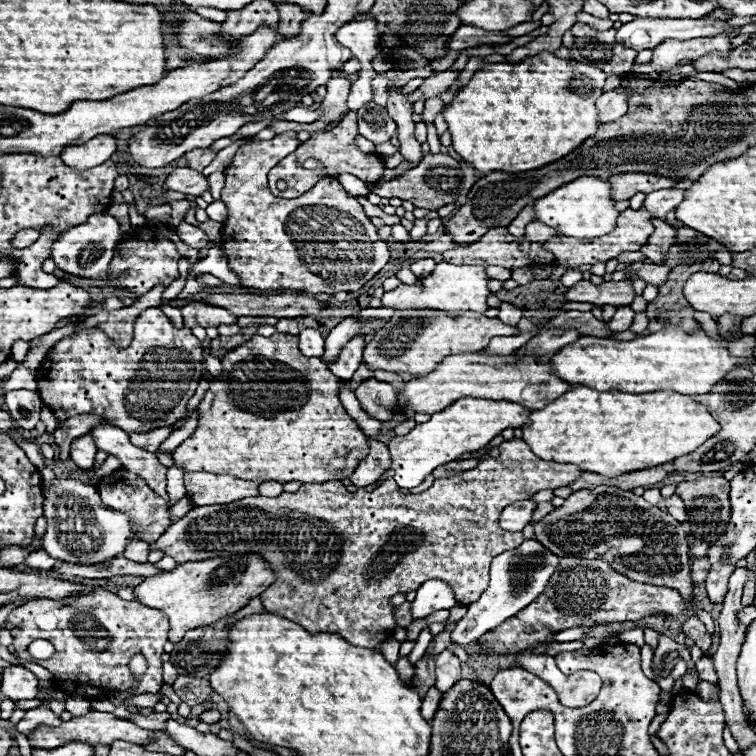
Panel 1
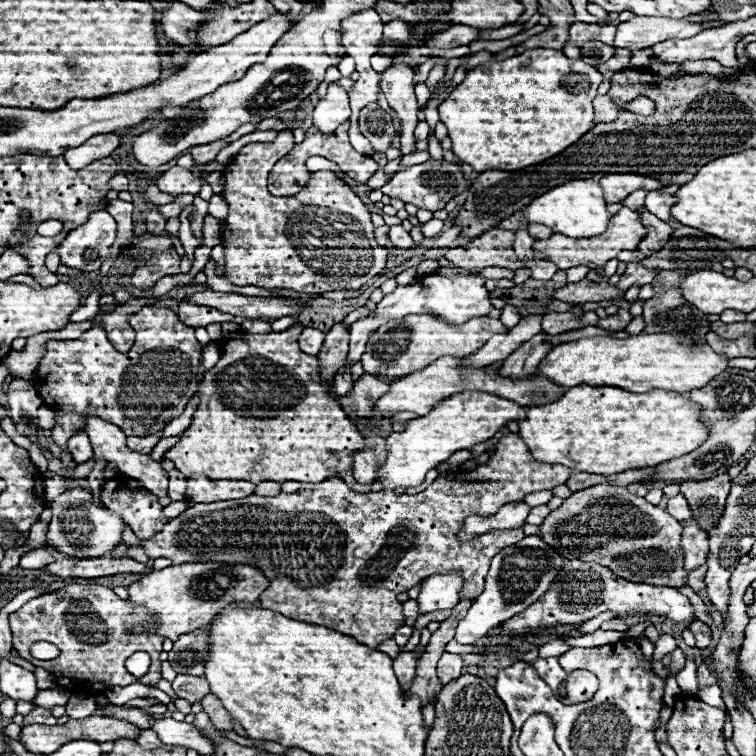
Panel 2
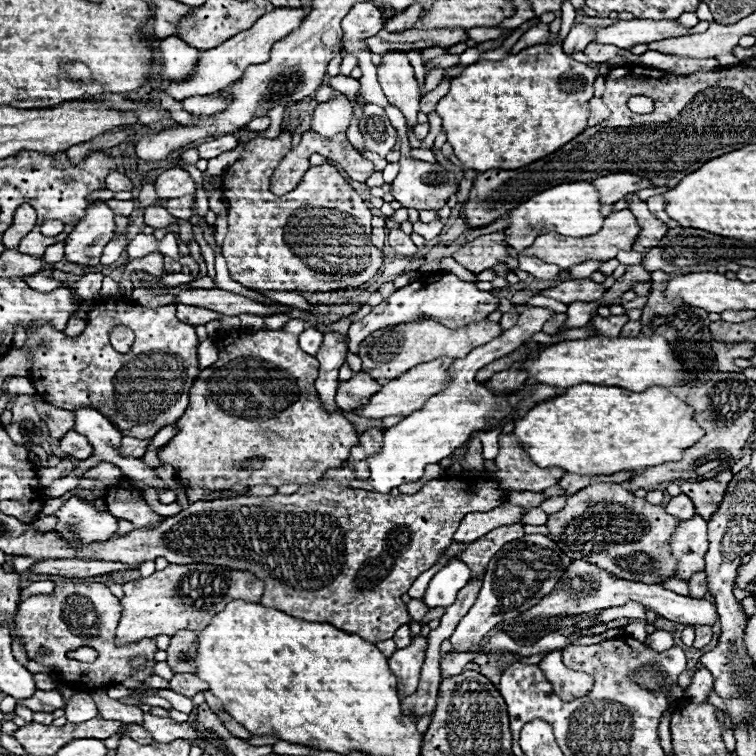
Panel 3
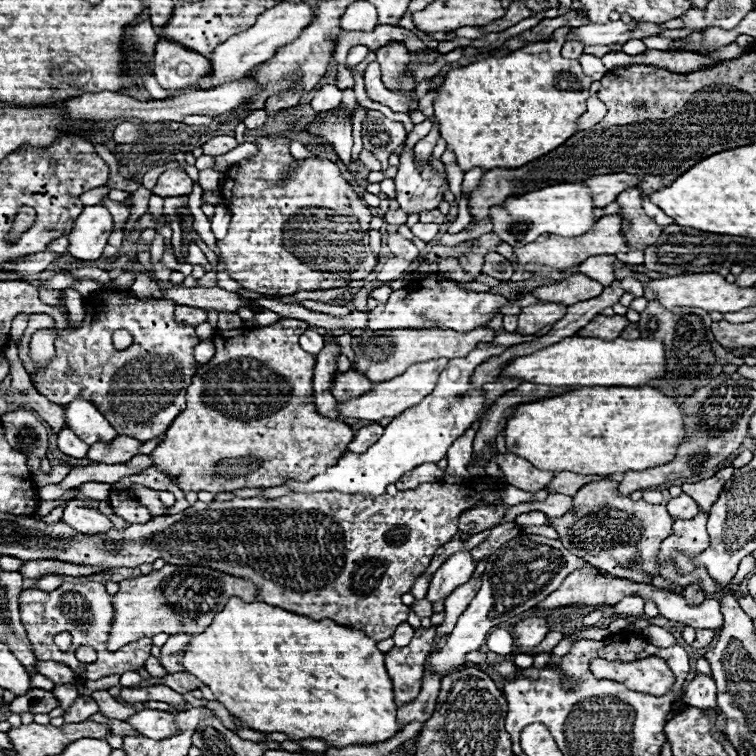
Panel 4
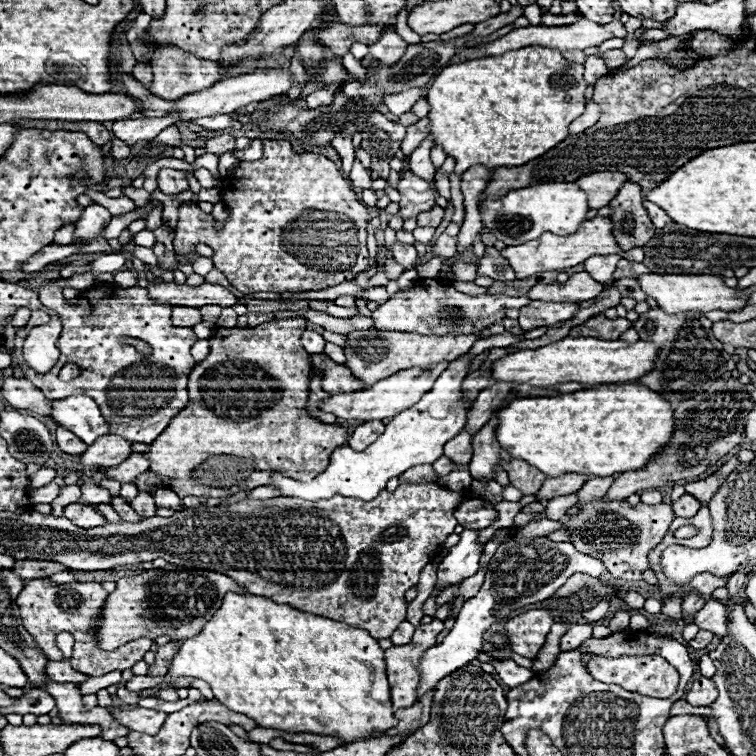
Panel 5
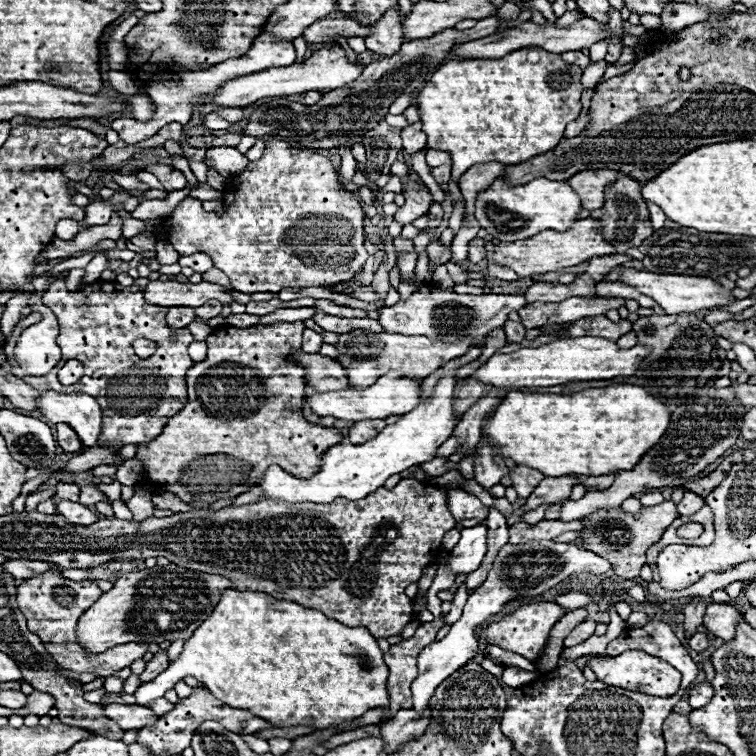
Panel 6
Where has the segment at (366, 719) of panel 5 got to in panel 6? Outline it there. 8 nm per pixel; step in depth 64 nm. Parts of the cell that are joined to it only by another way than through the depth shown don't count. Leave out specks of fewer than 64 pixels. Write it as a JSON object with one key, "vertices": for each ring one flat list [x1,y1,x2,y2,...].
{"vertices":[[224,590,222,600,214,612,200,624,200,628,186,640,180,656,154,680,144,682,136,690,136,704,162,698,166,690,174,688,186,676,194,676,204,682,206,688,224,704,240,710,250,710,258,718,272,722,272,726,312,726,314,730,342,728,356,730,356,718,368,710,388,710,386,678,388,666,382,660,382,650,376,638,364,626,344,626,316,610,308,610,296,602,276,600,264,592,238,592]]}

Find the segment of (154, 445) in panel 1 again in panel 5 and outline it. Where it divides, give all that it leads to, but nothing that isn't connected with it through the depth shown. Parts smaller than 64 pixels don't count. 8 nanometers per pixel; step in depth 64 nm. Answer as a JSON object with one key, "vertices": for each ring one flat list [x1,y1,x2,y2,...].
{"vertices":[[102,436,98,438,84,456,80,456,80,462,88,468,94,466,116,466,124,462,132,454,132,442,122,436]]}

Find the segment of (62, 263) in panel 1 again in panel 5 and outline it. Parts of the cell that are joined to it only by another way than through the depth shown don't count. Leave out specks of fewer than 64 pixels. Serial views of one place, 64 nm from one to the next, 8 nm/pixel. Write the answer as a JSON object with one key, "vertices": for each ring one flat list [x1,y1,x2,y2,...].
{"vertices":[[92,204,86,206,80,220,76,222,76,230,74,230,74,242,82,242,82,248,78,254,100,254,100,252,122,254,127,260,131,255,124,251,114,251,106,238,102,238,104,228,110,222,110,212,100,206,100,204]]}

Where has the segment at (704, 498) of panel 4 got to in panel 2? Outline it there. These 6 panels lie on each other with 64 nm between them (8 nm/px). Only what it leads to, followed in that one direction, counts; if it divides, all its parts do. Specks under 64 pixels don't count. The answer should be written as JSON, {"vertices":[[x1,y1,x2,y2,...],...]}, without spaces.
{"vertices":[[720,474,710,480,680,484,680,494,688,500,692,508,692,518,696,518,702,530,706,532,710,532,710,528,716,526,716,522,720,520,728,492,730,492,728,474]]}

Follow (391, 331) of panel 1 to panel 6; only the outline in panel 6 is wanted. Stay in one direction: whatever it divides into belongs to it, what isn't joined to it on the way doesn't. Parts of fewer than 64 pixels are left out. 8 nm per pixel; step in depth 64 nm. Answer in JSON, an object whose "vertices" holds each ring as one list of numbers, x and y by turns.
{"vertices":[[354,330,348,334,340,334,340,342,336,344,340,352,338,362,346,370,350,370,352,388,372,386,372,382,376,382,380,376,388,374,390,370,404,370,406,374,412,374,416,378,426,378,434,370,438,370,442,364,466,354,470,346,474,346,472,338,442,342,442,340,432,340,426,336,404,336,404,334,390,334,390,332,372,334,368,330]]}

